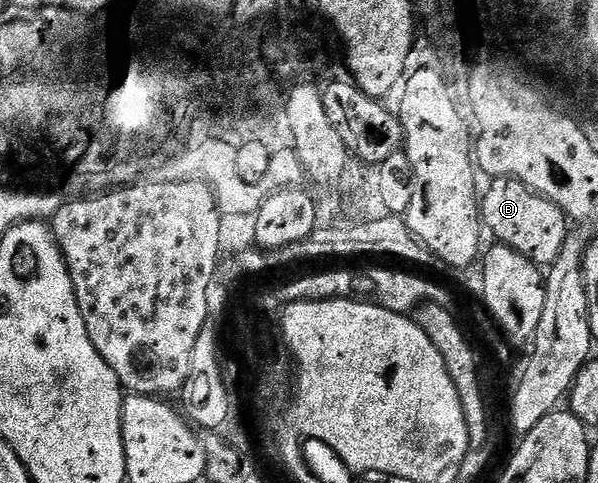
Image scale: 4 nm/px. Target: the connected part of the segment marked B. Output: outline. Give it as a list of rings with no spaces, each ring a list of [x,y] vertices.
[[[501,178],[492,179],[491,184],[481,196],[481,223],[488,233],[495,235],[498,243],[517,250],[525,258],[540,266],[550,266],[557,262],[557,254],[561,254],[561,246],[565,246],[565,238],[569,234],[569,218],[552,200],[545,198],[540,192],[534,192],[520,180]]]

